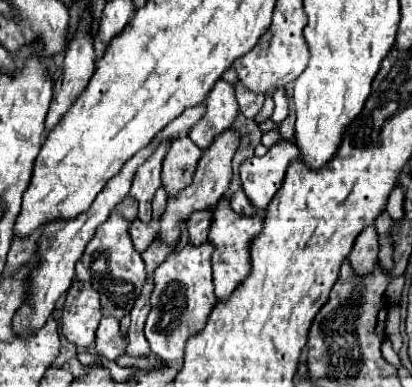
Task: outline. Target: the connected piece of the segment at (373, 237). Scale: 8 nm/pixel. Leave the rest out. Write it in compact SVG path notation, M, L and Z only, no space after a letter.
M366 227L360 233L348 259L358 275L370 275L370 271L374 271L378 261L378 235L374 227Z

